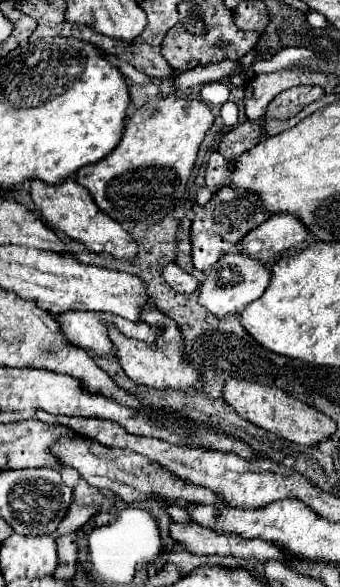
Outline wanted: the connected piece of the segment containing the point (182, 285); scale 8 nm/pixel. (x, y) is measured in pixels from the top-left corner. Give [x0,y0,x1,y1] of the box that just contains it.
[164,263,198,293]

